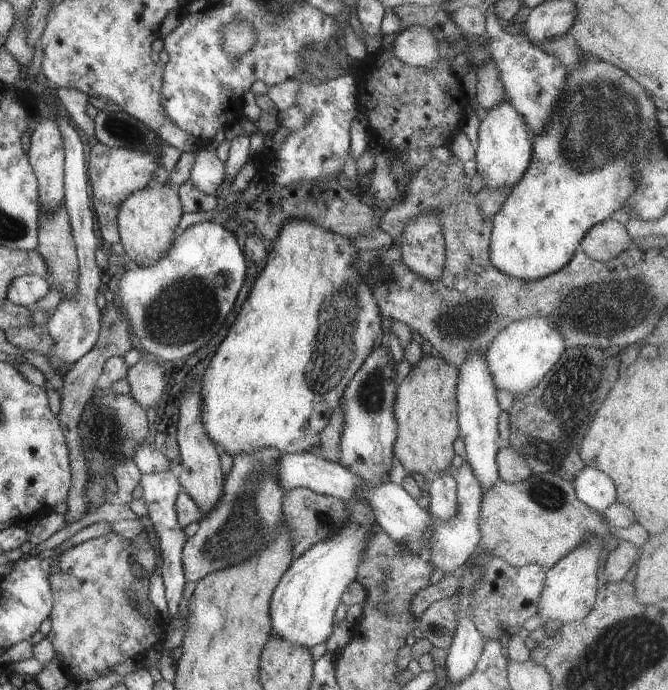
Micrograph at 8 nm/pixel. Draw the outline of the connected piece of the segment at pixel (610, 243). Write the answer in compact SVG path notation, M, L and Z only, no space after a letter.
M608 218L588 230L578 250L591 260L607 262L628 249L633 240L624 225Z

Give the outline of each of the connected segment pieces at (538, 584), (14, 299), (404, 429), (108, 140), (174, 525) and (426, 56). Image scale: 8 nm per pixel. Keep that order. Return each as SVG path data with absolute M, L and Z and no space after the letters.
M492 558L483 571L483 580L477 595L473 598L473 620L478 631L488 639L515 636L524 623L537 614L539 597L544 589L546 570L539 565L525 565L517 568L508 565L502 558Z
M21 275L10 282L7 300L19 306L28 307L45 297L50 287L50 282L43 277Z
M439 354L430 357L423 356L420 362L412 366L412 370L405 378L401 378L395 396L393 416L398 426L396 441L393 445L393 456L396 463L402 464L408 473L420 473L432 478L444 474L455 456L454 442L459 437L457 377L458 368L446 362Z
M98 112L95 118L95 136L101 144L140 153L154 154L161 160L163 139L140 120L122 112Z
M167 467L165 470L152 473L142 473L139 480L139 485L144 490L141 497L146 504L148 516L154 524L155 533L160 536L158 544L159 551L162 551L162 566L161 576L164 579L164 587L166 590L166 601L168 602L168 611L172 620L178 619L180 601L183 597L183 591L186 586L185 575L182 567L181 553L186 543L184 529L179 526L175 503L178 494L184 489L180 485L179 478L176 476L177 468Z
M421 25L408 26L402 34L397 35L391 50L401 62L412 67L433 67L439 59L440 43L432 35L432 32Z

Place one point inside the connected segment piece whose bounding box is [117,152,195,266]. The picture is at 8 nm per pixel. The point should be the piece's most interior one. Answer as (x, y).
(147, 219)

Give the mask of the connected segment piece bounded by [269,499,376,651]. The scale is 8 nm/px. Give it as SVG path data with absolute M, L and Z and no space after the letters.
M353 499L346 502L347 514L349 515L347 524L336 535L331 535L327 540L318 542L307 552L304 552L301 558L295 559L275 587L271 597L269 614L272 634L282 641L314 651L314 648L322 647L322 644L324 645L333 634L336 608L342 603L341 596L346 587L356 580L357 567L359 566L365 544L369 540L371 524L376 523L372 510L365 501Z

